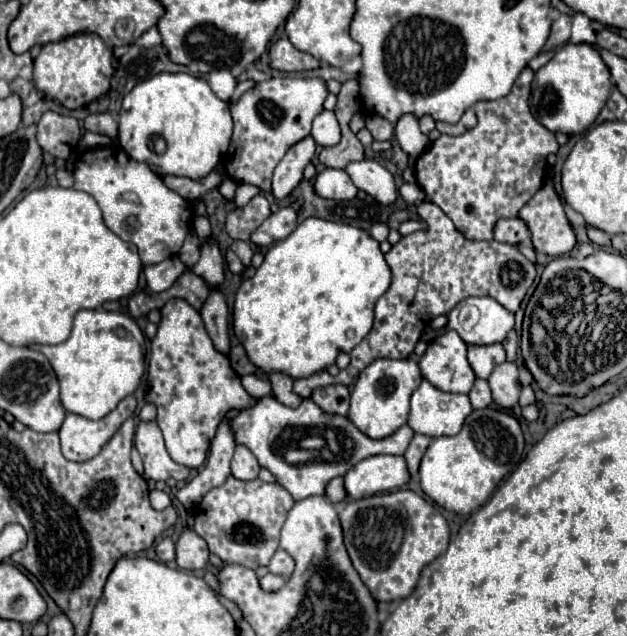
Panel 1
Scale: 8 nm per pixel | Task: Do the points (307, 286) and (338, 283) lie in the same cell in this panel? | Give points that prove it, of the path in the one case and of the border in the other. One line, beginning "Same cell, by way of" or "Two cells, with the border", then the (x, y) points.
Same cell, by way of (324, 285)

